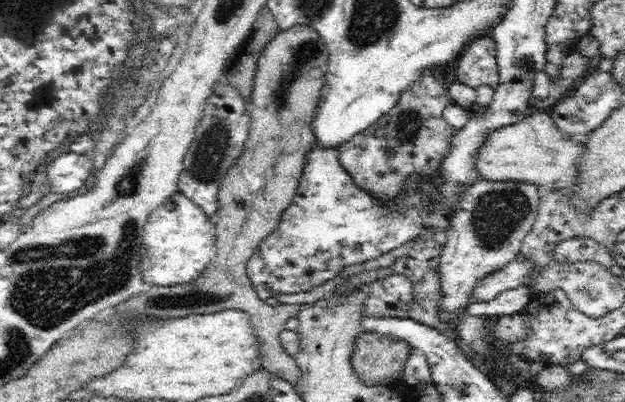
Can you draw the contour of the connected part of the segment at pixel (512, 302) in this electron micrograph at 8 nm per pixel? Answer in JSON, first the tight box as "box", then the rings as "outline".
{"box":[464,285,532,316],"outline":[[[527,285],[500,292],[489,302],[472,300],[464,310],[464,314],[475,314],[481,316],[503,316],[512,315],[515,312],[525,310],[531,302],[532,291]]]}

